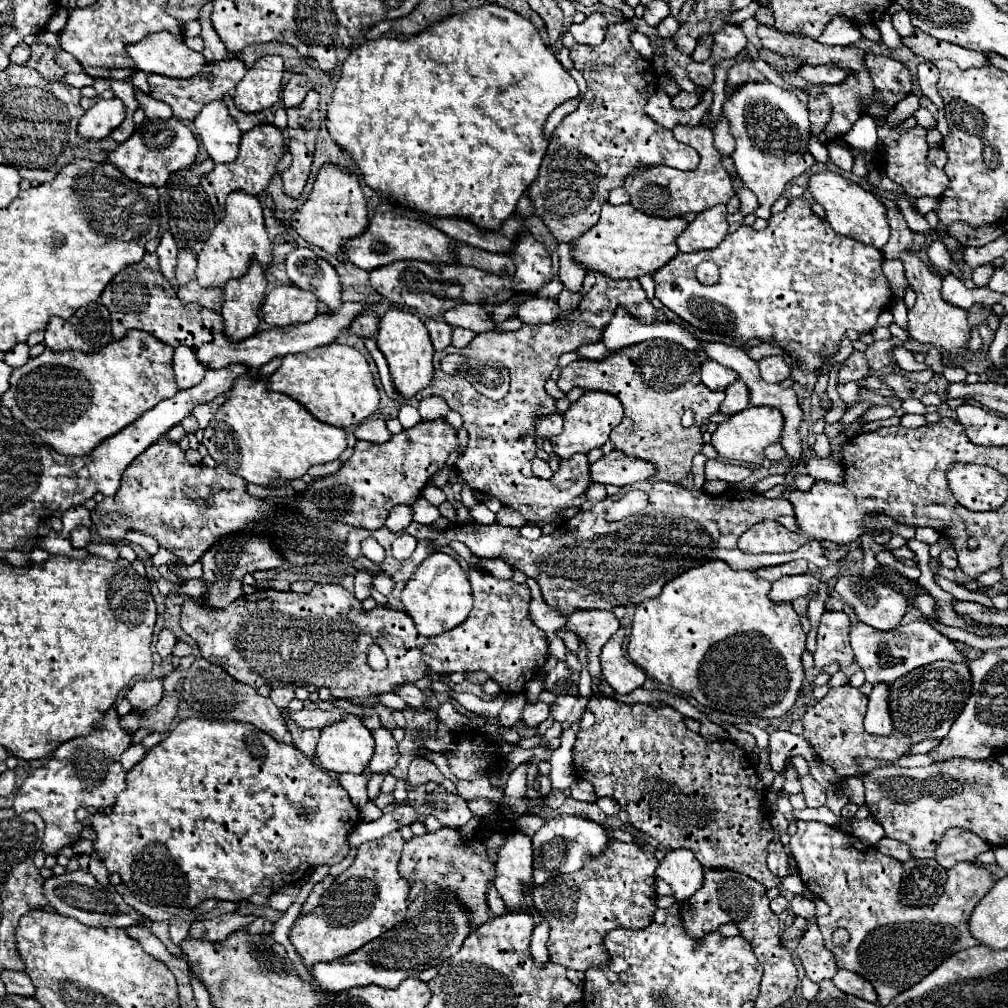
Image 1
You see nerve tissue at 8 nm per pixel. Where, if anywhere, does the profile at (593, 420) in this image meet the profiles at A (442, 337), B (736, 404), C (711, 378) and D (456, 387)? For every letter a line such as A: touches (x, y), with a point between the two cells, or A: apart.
A: apart
B: apart
C: apart
D: touches (573, 455)

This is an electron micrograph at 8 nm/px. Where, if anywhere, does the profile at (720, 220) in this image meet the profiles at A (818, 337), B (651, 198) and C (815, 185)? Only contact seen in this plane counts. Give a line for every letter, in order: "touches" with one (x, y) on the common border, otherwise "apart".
A: touches (707, 249)
B: touches (711, 207)
C: apart

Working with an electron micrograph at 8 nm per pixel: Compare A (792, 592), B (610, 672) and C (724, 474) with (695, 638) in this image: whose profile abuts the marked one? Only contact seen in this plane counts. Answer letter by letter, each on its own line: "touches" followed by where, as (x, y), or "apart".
A: touches (773, 599)
B: touches (635, 664)
C: apart

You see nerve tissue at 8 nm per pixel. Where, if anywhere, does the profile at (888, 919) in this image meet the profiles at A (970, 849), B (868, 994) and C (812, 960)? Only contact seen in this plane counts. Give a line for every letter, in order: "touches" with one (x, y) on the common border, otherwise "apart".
A: touches (961, 861)
B: touches (864, 979)
C: touches (825, 945)

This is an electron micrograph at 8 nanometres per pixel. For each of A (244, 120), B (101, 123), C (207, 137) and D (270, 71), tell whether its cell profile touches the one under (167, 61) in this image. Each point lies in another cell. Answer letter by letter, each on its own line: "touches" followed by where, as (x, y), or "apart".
A: apart
B: apart
C: apart
D: apart

